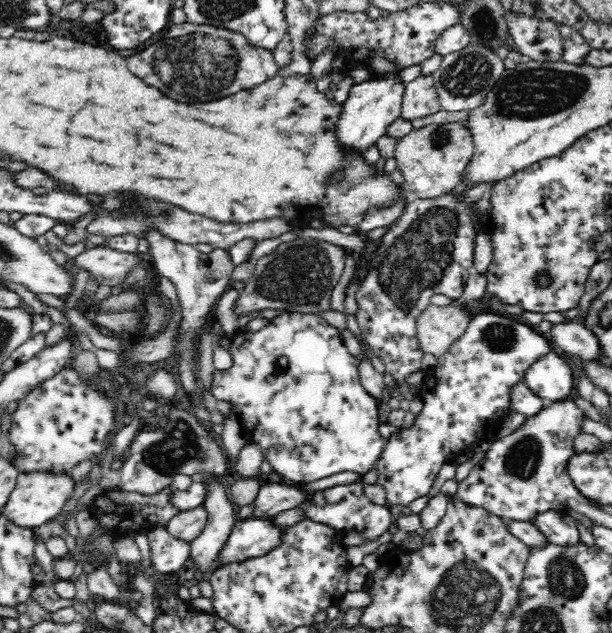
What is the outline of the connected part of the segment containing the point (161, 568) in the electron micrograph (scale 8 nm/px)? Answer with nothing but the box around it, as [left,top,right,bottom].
[146,526,191,572]

